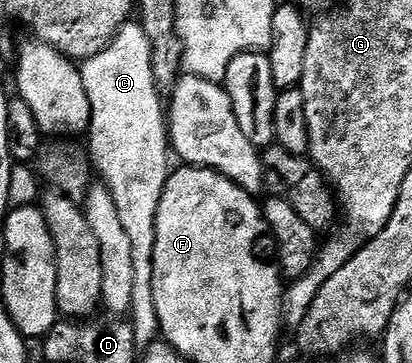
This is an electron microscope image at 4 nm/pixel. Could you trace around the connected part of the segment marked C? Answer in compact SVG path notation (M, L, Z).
M126 22L117 29L112 40L89 57L80 65L83 78L83 90L87 90L87 98L91 102L91 122L87 133L87 151L95 165L96 171L101 171L100 179L109 189L111 198L115 200L115 210L119 212L119 219L123 222L123 230L131 241L131 255L133 269L135 269L135 294L131 309L131 323L133 337L139 346L154 343L160 333L161 323L159 314L155 310L153 297L153 259L155 258L155 218L157 207L165 184L169 181L171 167L171 141L167 131L167 116L163 111L163 96L159 93L159 85L155 82L151 70L151 42L147 42L147 34L141 29L140 23Z

